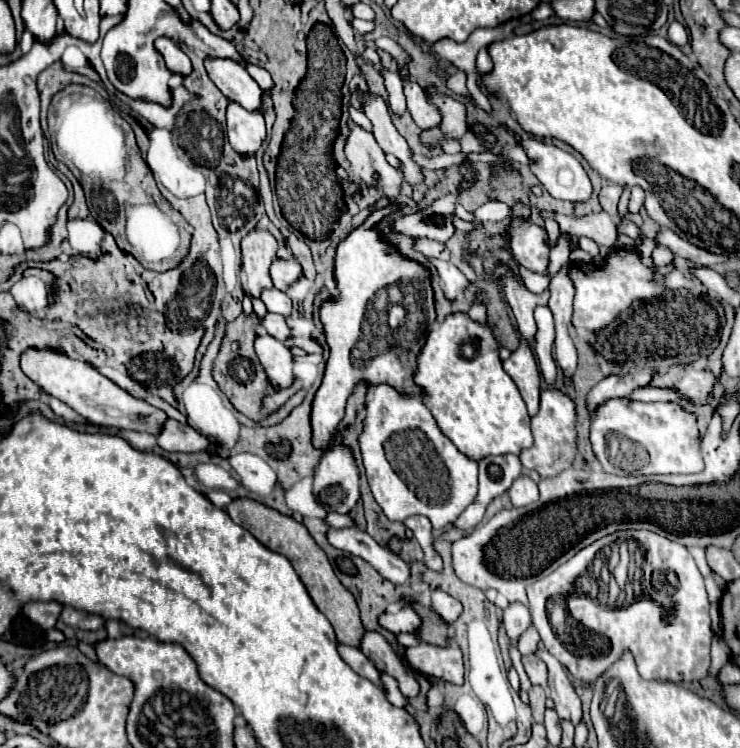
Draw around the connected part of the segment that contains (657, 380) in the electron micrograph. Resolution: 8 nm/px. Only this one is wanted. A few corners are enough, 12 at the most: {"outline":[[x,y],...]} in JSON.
{"outline":[[671,367],[651,385],[675,387],[685,399],[705,403],[713,391],[709,371]]}

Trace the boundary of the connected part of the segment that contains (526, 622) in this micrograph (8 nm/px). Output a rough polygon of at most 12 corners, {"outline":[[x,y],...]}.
{"outline":[[511,603],[501,619],[511,643],[531,625],[531,613]]}

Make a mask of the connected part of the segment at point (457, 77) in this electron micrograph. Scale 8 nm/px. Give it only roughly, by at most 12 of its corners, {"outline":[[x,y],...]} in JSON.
{"outline":[[451,75],[446,86],[454,94],[467,98],[466,75]]}

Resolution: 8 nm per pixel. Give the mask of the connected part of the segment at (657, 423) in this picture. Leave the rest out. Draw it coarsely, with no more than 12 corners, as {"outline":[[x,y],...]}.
{"outline":[[609,399],[589,439],[607,473],[703,469],[697,415]]}

